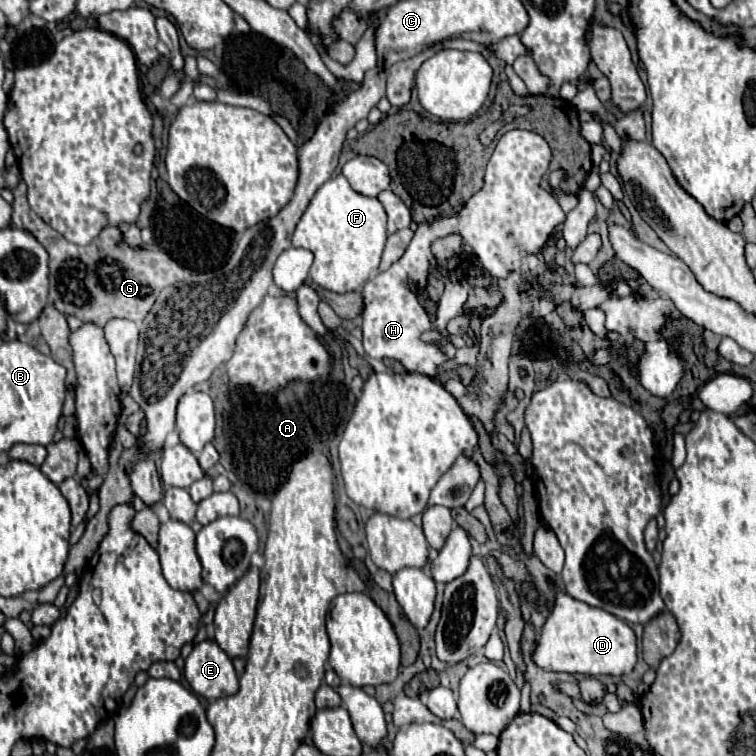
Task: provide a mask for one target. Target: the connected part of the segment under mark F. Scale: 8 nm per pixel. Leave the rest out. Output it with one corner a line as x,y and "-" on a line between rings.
338,174
318,188
310,206
302,214
292,244
314,254
310,278
314,284
344,294
360,290
376,274
386,244
386,212
378,198
354,192
348,180

